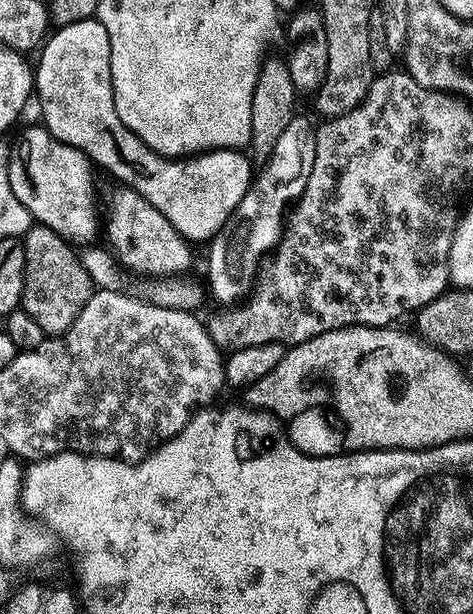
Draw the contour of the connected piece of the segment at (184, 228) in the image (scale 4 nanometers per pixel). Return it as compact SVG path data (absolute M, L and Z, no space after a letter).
M97 19L77 21L71 25L63 25L55 28L53 32L47 36L37 56L38 55L38 65L36 61L36 101L42 104L42 118L40 118L40 121L44 128L46 128L57 141L62 141L66 145L71 145L73 149L80 150L80 152L82 152L91 163L97 166L99 170L101 170L100 168L107 169L107 171L118 180L117 184L119 186L135 189L141 197L148 199L148 203L152 203L152 207L156 207L156 211L160 211L160 215L164 215L164 219L168 219L168 223L172 223L172 227L176 227L176 231L180 231L180 235L186 238L187 241L191 243L197 243L197 241L206 243L209 242L211 237L215 237L217 233L222 230L226 220L236 211L240 199L244 199L244 195L248 191L248 187L252 180L252 169L250 173L250 161L245 157L245 152L236 149L211 149L207 152L181 159L162 157L156 151L152 151L148 148L148 146L128 127L124 127L124 123L120 123L120 115L116 115L116 103L114 102L114 92L112 91L112 67L110 66L108 31L104 31L104 23L100 23Z

